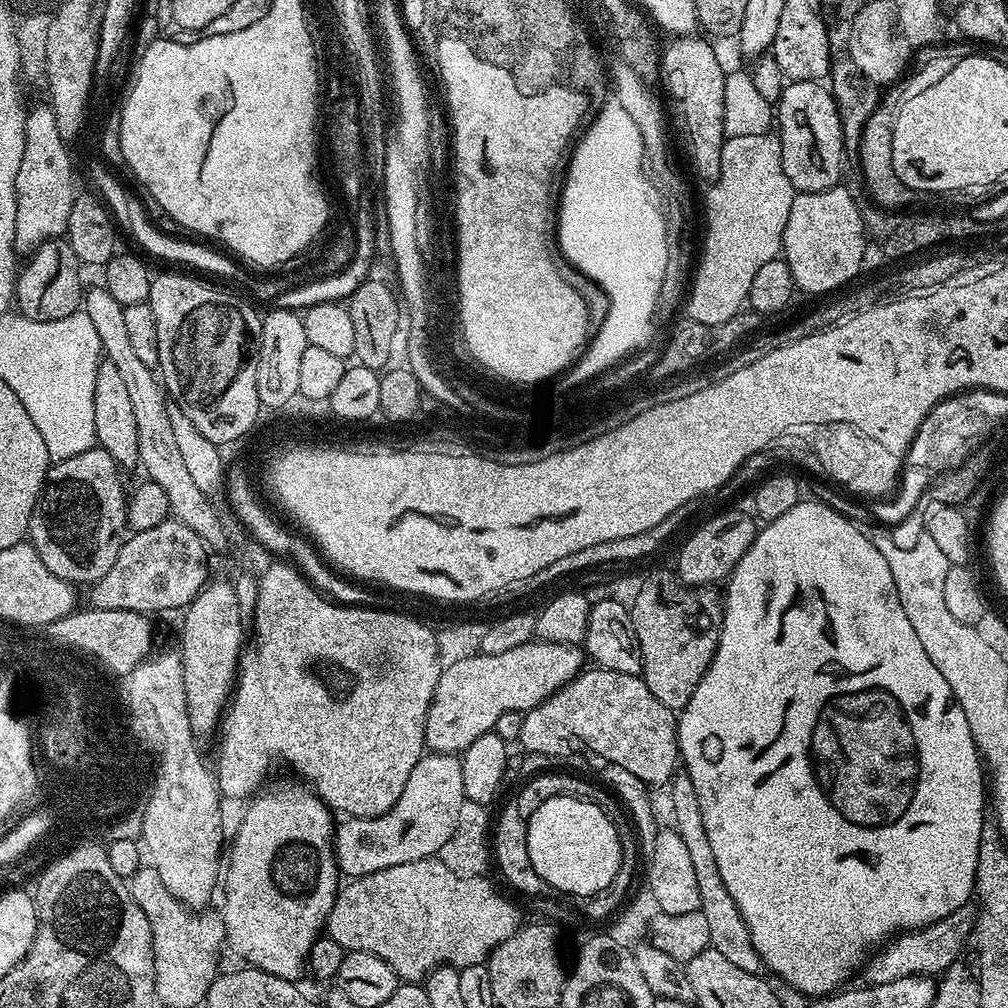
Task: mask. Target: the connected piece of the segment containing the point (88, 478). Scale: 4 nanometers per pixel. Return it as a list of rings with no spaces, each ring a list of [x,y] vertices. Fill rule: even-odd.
[[[99,446],[49,467],[48,479],[32,511],[28,536],[38,558],[58,578],[87,586],[114,566],[128,523],[128,500],[120,475],[120,465]]]

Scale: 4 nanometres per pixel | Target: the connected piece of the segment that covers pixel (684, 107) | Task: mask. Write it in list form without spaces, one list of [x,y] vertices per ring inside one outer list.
[[[689,34],[669,39],[662,52],[662,80],[668,83],[668,92],[676,99],[680,107],[680,116],[684,119],[684,128],[688,131],[688,140],[692,143],[692,168],[705,182],[718,178],[722,166],[722,146],[726,139],[723,128],[723,86],[726,68],[720,65],[716,52],[707,44],[707,39],[699,40],[699,35]]]

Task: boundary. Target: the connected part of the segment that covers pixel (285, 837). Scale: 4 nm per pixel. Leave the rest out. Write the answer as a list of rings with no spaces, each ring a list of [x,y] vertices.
[[[295,783],[261,791],[247,801],[248,809],[236,828],[236,837],[233,840],[231,837],[232,853],[229,856],[227,853],[226,871],[222,876],[227,947],[233,948],[245,965],[293,982],[299,981],[300,971],[305,971],[310,950],[321,939],[336,894],[342,887],[342,873],[336,863],[333,809],[311,787]]]

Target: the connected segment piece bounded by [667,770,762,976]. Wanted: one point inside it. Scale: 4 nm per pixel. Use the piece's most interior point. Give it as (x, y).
(729, 934)

